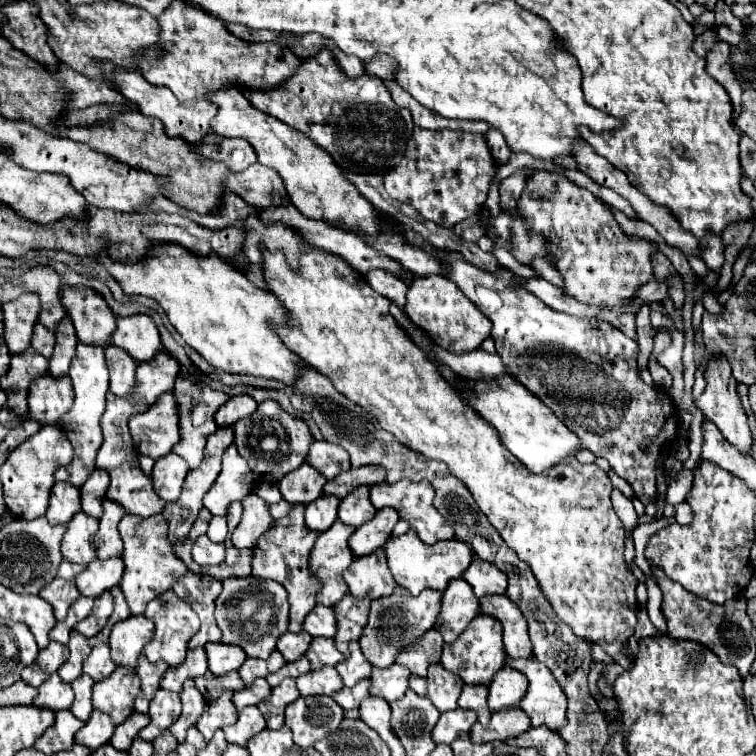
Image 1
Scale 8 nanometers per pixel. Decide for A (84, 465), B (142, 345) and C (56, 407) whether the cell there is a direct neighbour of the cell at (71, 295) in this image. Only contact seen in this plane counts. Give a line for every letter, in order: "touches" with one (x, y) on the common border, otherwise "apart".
A: touches (91, 344)
B: touches (114, 329)
C: apart

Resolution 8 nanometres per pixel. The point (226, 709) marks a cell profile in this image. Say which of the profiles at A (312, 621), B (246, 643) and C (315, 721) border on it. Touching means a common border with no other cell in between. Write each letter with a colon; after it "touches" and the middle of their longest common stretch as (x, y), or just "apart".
A: apart
B: apart
C: apart

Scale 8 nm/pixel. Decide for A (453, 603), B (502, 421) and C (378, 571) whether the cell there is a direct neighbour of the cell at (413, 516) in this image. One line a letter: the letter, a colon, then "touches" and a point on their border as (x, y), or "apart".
A: apart
B: apart
C: apart

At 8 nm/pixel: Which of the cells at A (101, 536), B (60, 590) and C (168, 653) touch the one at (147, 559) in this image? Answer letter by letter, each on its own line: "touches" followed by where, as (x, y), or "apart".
A: touches (120, 534)
B: apart
C: touches (154, 598)

